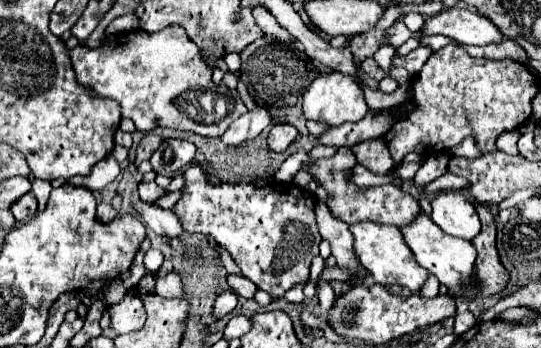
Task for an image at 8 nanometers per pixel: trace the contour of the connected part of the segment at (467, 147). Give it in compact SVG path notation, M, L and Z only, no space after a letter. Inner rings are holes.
M466 138L460 144L455 146L453 149L454 156L466 157L466 158L477 158L482 153L477 149L476 141L473 138Z

